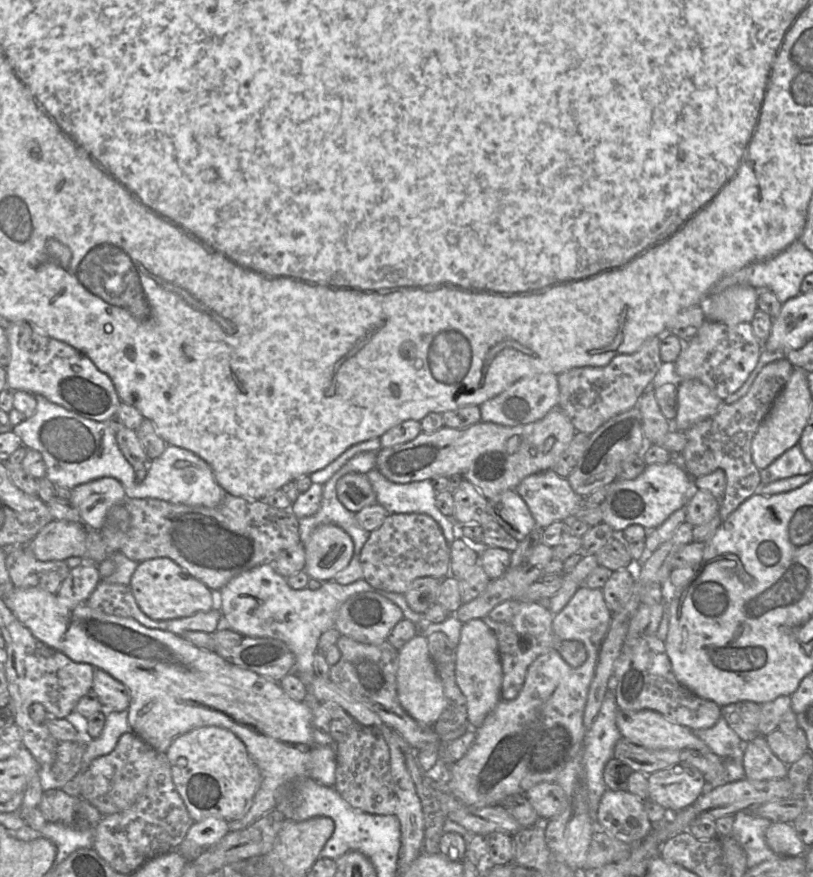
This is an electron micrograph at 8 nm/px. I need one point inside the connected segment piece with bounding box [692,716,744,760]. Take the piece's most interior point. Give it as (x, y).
(721, 739)

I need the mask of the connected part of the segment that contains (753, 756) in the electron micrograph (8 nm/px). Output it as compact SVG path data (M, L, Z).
M758 735L747 742L743 752L745 778L753 781L784 779L788 775L788 765L774 755L766 737Z

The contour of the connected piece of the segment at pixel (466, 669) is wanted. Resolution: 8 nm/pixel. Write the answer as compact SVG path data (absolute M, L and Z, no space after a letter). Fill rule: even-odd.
M476 618L462 624L456 648L455 678L467 701L470 728L478 728L501 700L503 679L497 638L482 619Z

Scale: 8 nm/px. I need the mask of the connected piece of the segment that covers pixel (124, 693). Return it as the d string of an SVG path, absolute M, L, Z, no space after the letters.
M100 668L94 670L92 690L106 710L123 711L129 707L129 688Z

